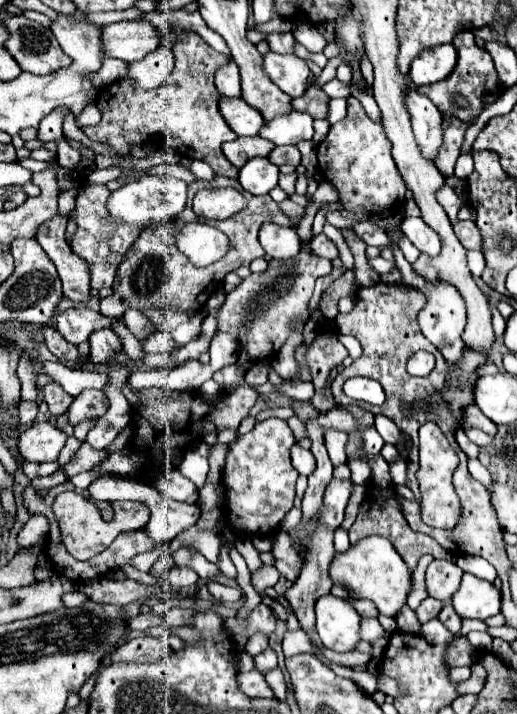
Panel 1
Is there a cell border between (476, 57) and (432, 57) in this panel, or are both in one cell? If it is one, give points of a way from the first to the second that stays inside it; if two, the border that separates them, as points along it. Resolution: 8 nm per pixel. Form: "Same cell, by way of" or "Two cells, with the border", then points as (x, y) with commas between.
Two cells, with the border (415, 88), (446, 80), (451, 75), (451, 72), (458, 64), (458, 50), (452, 43)

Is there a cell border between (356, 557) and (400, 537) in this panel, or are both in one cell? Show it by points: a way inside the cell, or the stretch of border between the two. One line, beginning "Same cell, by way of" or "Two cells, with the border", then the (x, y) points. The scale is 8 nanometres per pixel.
Two cells, with the border (352, 545), (357, 545), (363, 538), (372, 535), (388, 538), (412, 571)

